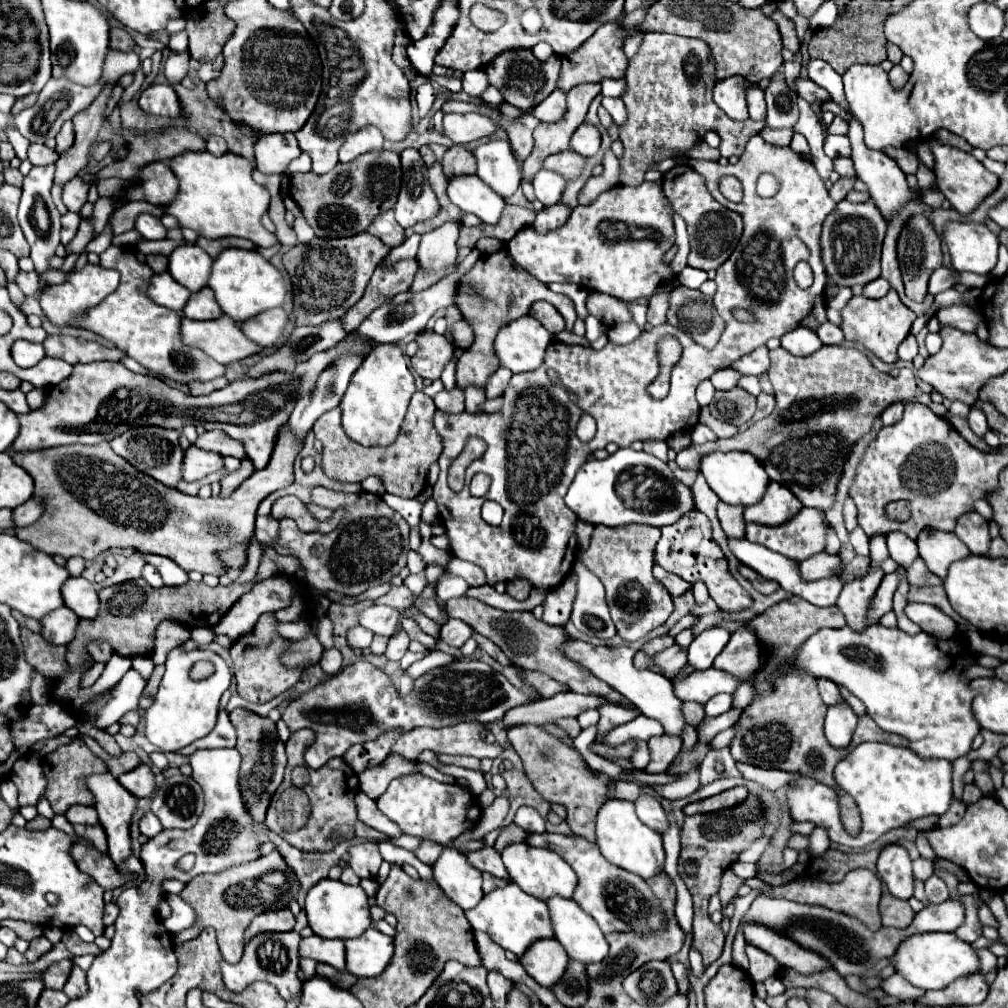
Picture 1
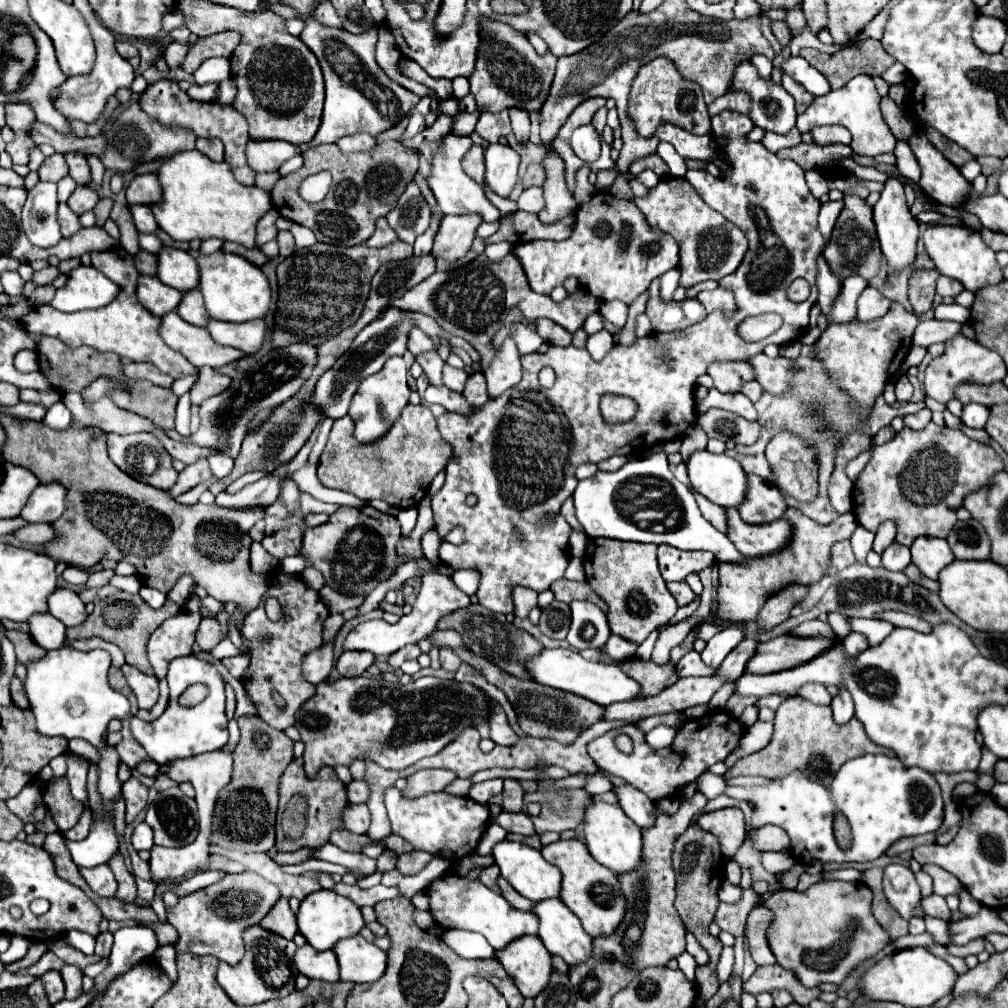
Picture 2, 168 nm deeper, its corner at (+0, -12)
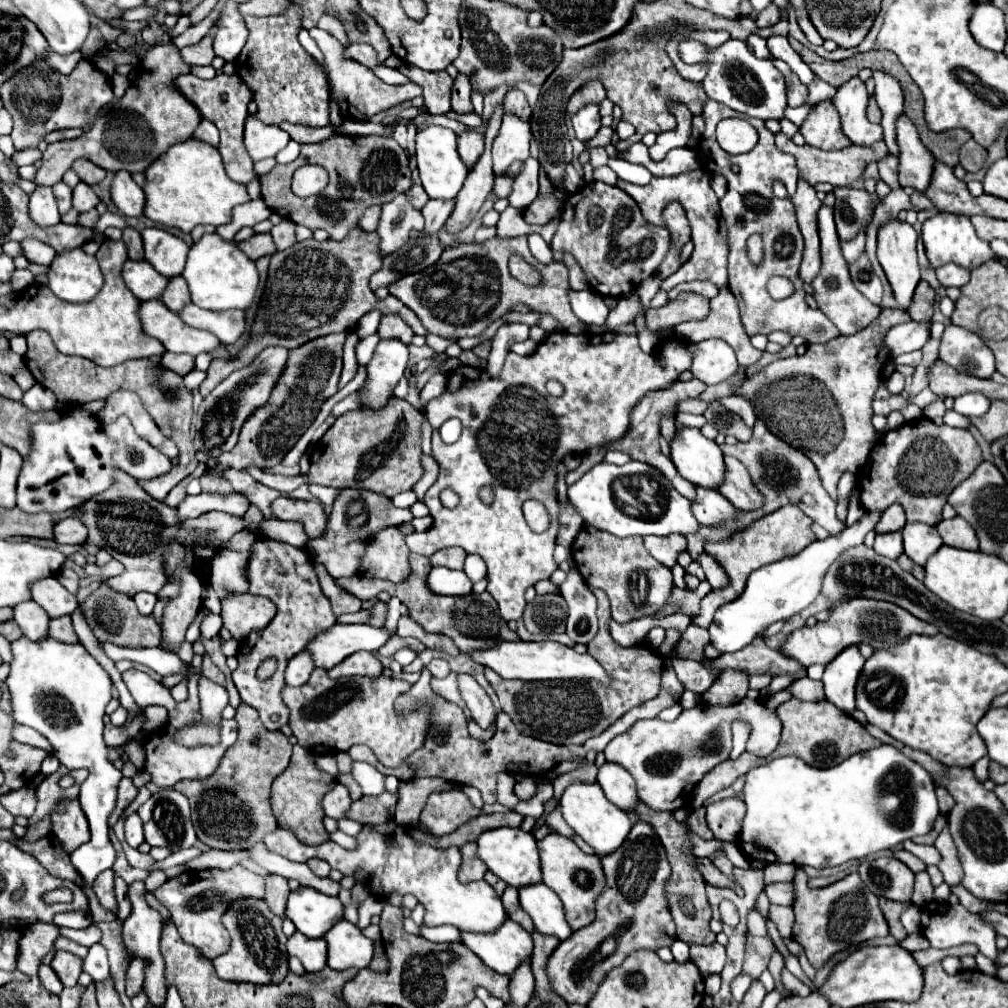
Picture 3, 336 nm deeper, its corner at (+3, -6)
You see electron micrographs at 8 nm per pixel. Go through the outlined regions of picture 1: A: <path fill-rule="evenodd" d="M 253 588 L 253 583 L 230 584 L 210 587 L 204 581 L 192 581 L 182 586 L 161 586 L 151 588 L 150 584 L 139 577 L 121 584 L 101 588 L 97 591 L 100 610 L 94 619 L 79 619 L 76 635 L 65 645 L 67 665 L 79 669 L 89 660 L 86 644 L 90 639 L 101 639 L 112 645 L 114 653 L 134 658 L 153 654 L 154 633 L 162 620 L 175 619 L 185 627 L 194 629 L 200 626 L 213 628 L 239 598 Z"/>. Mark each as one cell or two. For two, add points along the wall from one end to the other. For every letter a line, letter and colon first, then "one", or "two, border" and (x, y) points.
A: one

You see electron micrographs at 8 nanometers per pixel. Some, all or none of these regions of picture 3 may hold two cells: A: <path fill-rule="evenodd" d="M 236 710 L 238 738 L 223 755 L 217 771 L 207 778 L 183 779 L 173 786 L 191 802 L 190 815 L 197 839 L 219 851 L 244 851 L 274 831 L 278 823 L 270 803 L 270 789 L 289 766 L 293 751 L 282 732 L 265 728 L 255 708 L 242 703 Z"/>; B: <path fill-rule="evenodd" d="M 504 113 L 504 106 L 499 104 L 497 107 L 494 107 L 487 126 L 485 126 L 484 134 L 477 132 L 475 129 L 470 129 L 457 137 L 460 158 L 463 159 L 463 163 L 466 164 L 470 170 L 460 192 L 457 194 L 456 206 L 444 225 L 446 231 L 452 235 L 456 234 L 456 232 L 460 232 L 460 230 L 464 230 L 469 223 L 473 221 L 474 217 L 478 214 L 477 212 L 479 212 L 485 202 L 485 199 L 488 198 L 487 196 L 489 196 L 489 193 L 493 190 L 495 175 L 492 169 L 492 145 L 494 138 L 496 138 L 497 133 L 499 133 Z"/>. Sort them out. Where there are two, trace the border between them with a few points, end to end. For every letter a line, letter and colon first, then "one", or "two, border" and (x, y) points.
A: one
B: two, border (484, 134), (483, 150), (471, 168)

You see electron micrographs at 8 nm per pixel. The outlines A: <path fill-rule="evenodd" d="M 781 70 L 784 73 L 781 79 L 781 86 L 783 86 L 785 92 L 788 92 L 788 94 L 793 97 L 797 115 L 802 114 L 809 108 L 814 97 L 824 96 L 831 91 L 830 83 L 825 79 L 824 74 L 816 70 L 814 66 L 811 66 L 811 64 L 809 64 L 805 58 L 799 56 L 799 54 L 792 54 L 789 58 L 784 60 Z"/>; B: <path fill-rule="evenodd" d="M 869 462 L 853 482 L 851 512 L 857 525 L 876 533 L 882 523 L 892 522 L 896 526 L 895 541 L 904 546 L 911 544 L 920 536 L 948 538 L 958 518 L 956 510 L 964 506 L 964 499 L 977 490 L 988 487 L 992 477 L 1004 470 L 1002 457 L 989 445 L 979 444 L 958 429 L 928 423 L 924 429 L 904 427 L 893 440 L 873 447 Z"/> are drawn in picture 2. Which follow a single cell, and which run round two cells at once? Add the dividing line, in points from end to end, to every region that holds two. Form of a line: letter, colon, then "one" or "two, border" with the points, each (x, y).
A: two, border (784, 73), (790, 75), (815, 96)
B: one

